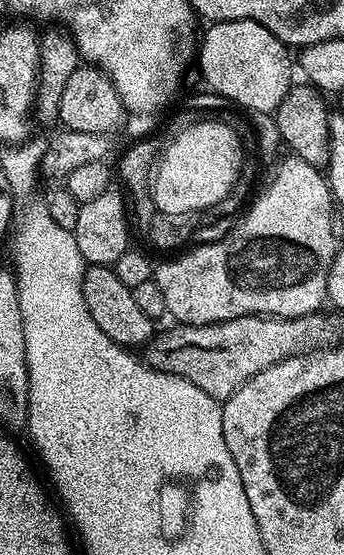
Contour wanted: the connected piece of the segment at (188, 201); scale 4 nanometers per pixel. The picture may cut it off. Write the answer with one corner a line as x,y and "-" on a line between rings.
202,118
189,129
184,129
168,140
169,148
164,148
157,164
157,170
153,176
153,204
158,211
163,213
191,213
202,211
227,197
231,189
236,185
241,173
242,147
240,138
235,130
222,123
220,118

